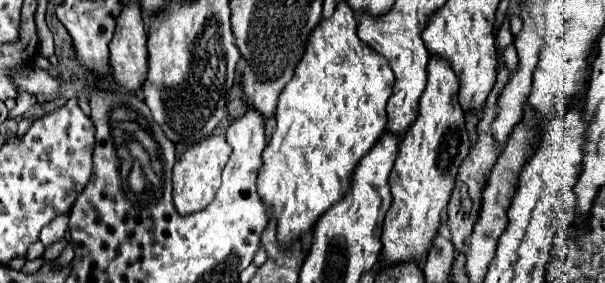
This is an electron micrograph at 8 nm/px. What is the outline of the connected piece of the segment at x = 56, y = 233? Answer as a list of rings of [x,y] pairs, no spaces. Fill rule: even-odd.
[[[58,216],[58,218],[52,220],[46,228],[42,228],[42,232],[40,232],[40,242],[48,248],[48,246],[52,246],[54,242],[64,240],[66,228],[68,228],[68,216]]]

